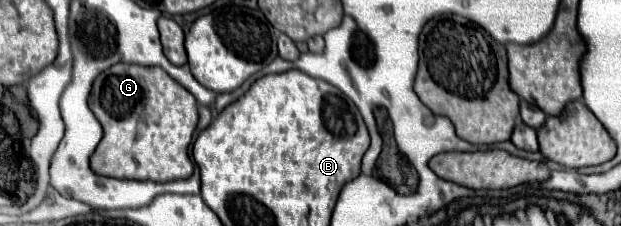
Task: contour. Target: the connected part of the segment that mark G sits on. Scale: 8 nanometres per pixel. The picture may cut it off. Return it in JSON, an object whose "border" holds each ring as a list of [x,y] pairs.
{"border":[[[115,64],[103,74],[97,76],[89,108],[95,118],[101,122],[105,136],[99,142],[95,154],[91,156],[91,168],[95,174],[111,178],[129,178],[129,180],[153,180],[153,182],[171,182],[179,178],[189,178],[195,170],[189,158],[189,144],[199,122],[197,100],[187,92],[179,82],[175,82],[163,68],[157,66],[137,66],[137,64]]]}

